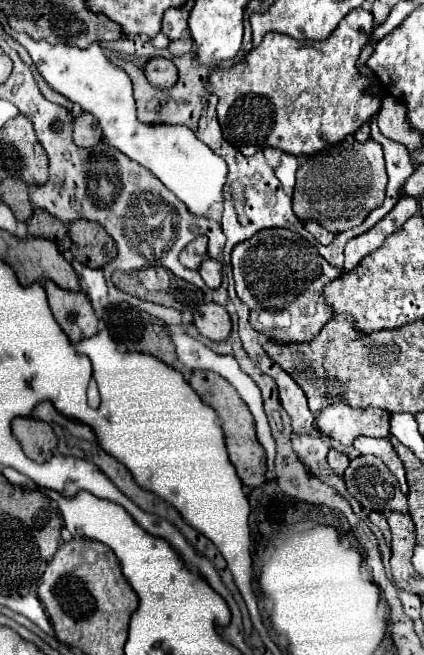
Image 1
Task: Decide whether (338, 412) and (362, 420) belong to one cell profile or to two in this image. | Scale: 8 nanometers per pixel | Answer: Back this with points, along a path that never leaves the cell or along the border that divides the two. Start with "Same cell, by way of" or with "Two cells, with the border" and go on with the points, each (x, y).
Same cell, by way of (350, 417)

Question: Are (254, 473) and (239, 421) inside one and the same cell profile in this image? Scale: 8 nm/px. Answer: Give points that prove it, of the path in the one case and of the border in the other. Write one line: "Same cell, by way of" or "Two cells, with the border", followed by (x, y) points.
Same cell, by way of (246, 445)

